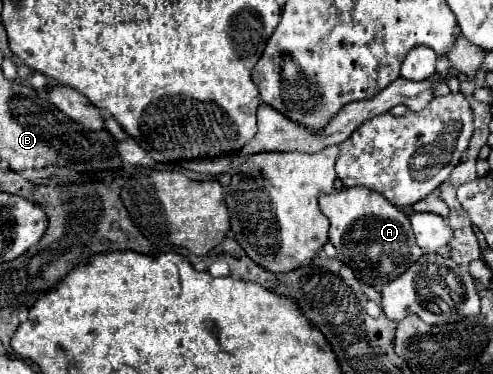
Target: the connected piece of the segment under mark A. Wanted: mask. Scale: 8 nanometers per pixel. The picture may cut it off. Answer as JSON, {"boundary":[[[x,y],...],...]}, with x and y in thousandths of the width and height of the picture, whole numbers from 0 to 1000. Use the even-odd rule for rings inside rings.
{"boundary":[[[694,503],[673,519],[649,519],[649,556],[669,588],[665,626],[682,658],[682,684],[714,717],[726,749],[763,775],[775,775],[791,749],[819,733],[856,684],[828,578],[767,513],[751,513],[746,503]]]}

